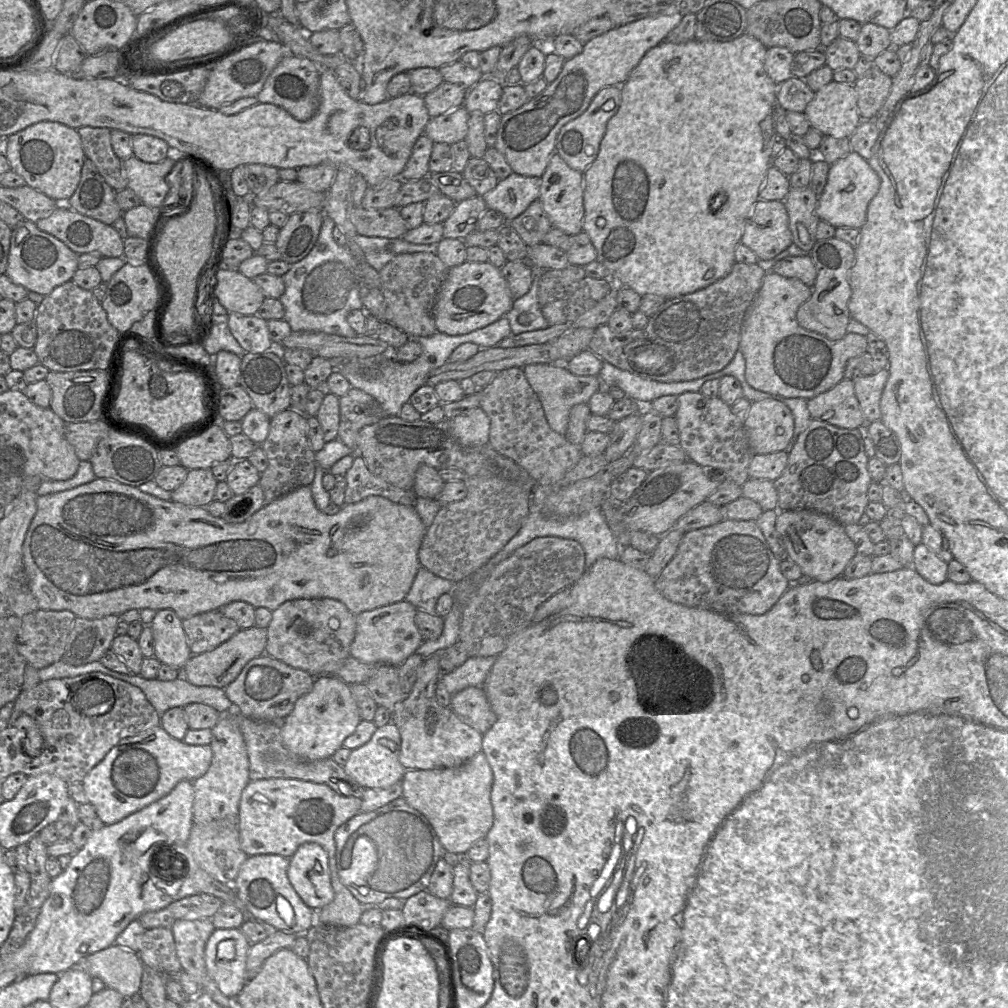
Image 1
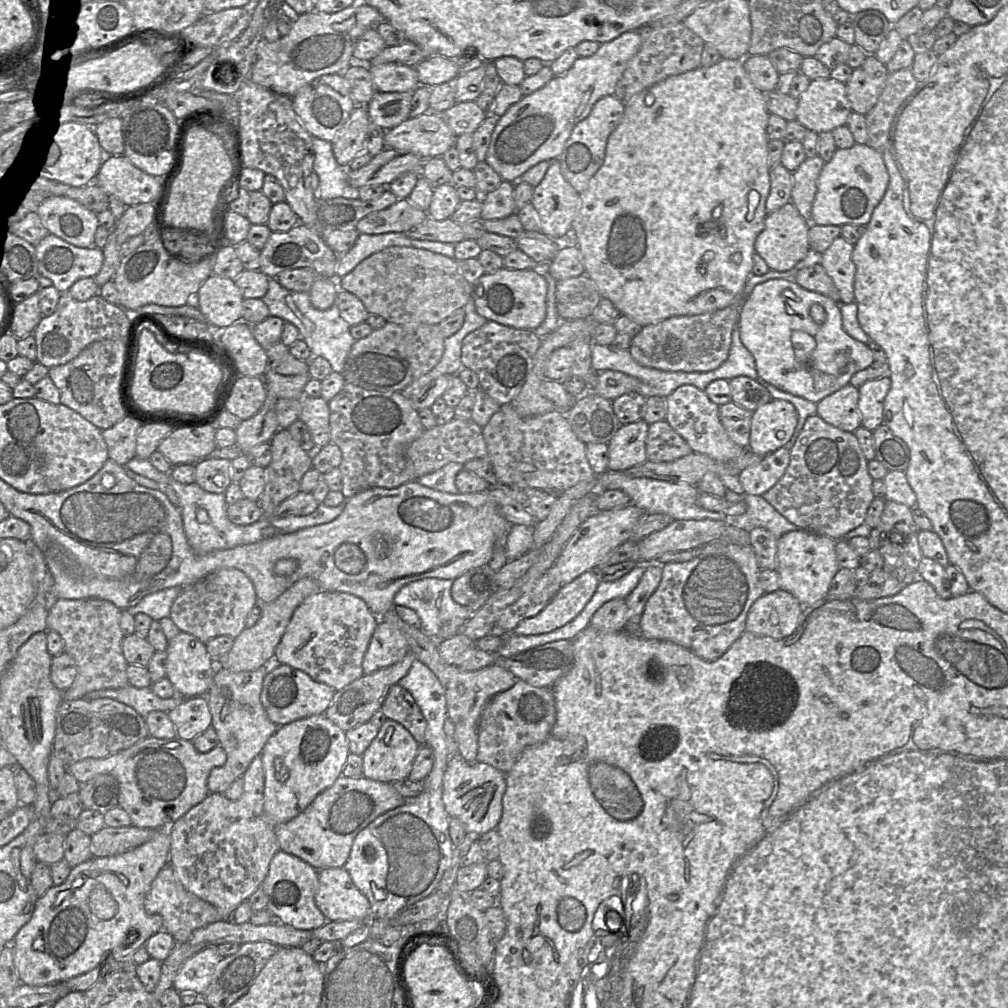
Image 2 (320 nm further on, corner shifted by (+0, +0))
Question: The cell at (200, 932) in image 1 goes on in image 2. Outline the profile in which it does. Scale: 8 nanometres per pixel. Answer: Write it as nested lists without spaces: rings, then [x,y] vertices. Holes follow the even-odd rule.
[[[261,755],[256,756],[243,775],[244,791],[238,800],[229,800],[221,793],[209,793],[199,804],[169,826],[169,864],[184,888],[212,904],[224,919],[261,887],[273,856],[280,850],[275,825],[264,811],[264,769]]]

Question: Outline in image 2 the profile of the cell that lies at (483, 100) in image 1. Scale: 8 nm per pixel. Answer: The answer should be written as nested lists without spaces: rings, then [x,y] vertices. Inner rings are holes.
[[[475,101],[456,103],[438,114],[457,137],[462,134],[473,134],[487,117],[487,114],[478,107]]]

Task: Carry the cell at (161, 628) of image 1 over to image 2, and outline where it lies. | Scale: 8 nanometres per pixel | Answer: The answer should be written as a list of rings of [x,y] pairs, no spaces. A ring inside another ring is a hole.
[[[181,632],[168,641],[166,648],[166,677],[173,684],[178,695],[185,699],[205,696],[213,684],[217,665],[213,663],[206,651],[205,644],[195,636]]]

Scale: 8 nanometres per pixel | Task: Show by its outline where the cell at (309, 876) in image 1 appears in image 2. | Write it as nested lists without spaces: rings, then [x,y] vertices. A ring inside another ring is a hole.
[[[343,867],[318,870],[318,880],[315,902],[327,921],[370,919],[368,899]]]

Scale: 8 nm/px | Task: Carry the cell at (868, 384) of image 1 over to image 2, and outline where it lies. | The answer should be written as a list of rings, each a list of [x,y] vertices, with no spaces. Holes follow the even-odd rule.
[[[889,376],[868,381],[859,387],[861,426],[871,432],[883,425],[884,400],[890,387]]]

